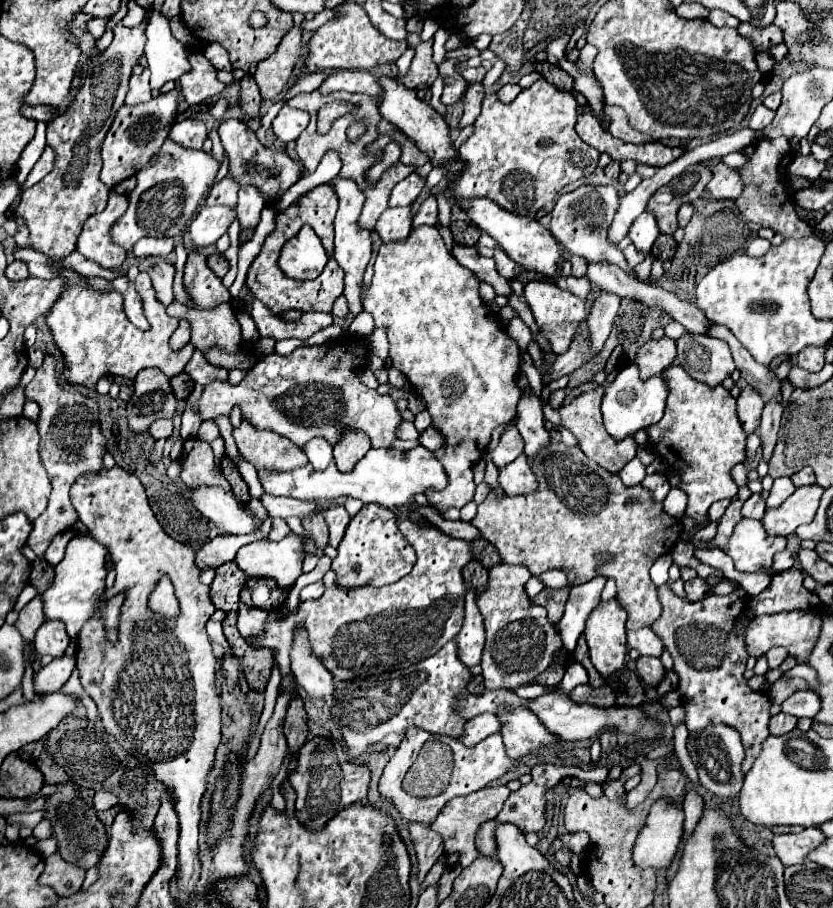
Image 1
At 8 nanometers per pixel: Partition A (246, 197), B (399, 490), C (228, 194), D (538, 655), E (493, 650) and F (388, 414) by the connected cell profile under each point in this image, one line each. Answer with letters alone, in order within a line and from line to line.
A
B
C
D E
F

